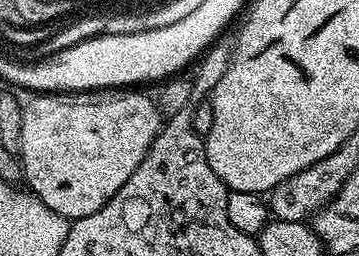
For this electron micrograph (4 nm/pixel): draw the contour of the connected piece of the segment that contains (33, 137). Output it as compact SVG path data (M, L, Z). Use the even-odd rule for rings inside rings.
M101 89L91 92L91 94L40 93L32 97L29 103L25 102L23 104L24 116L22 117L22 145L18 152L18 162L22 168L22 179L26 184L27 190L31 191L33 195L38 196L50 209L54 209L54 213L58 213L70 221L81 219L98 209L102 209L102 205L106 205L106 201L110 201L110 197L114 197L114 193L118 193L118 189L122 189L122 185L126 185L130 173L134 173L134 169L138 169L142 157L146 157L146 153L150 149L154 137L160 132L162 126L162 116L157 100L153 96L151 99L150 96L143 95L140 91L143 90Z

